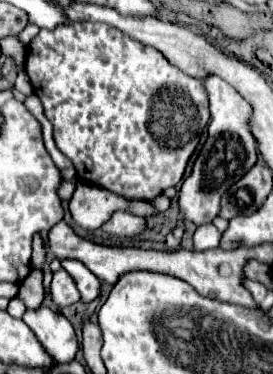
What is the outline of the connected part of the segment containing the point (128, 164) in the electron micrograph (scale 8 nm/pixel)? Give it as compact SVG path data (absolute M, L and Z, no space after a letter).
M72 22L68 26L58 26L54 30L40 30L40 34L28 46L26 68L28 68L28 76L30 76L34 94L42 100L44 114L54 126L54 142L58 146L58 150L72 160L80 182L90 184L90 186L98 186L98 188L106 188L106 190L120 194L124 198L130 198L130 200L150 200L150 198L158 196L162 192L162 188L178 186L178 182L182 180L186 162L192 156L192 152L196 150L200 136L202 136L206 124L210 122L206 90L198 78L192 78L192 76L180 72L180 68L172 66L160 54L160 50L156 50L152 46L144 46L144 44L136 42L134 38L128 38L124 32L120 32L112 26L104 26L100 22Z

